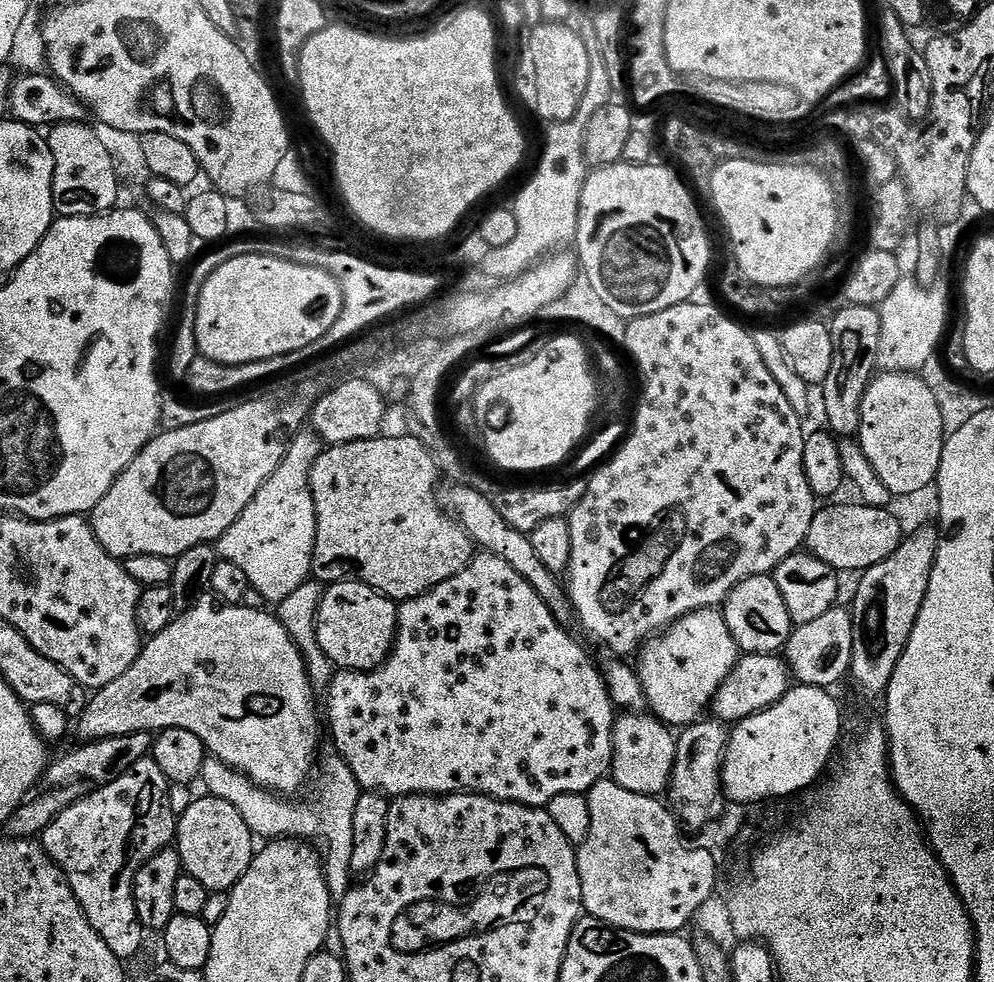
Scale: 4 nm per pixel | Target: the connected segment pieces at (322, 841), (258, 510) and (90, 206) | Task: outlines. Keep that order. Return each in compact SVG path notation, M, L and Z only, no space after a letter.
M338 754L331 755L324 760L324 773L320 776L320 789L316 792L313 804L295 804L295 799L281 798L277 793L268 792L258 787L244 773L236 772L215 758L205 759L200 780L208 787L205 789L211 795L222 798L222 802L230 802L230 806L242 814L242 822L246 822L253 837L260 839L261 836L264 842L281 838L311 842L324 866L324 883L328 885L328 895L342 898L350 887L348 876L353 875L350 850L354 846L354 806L358 806L362 789L344 759Z
M315 435L295 436L278 470L274 470L258 494L254 494L250 506L242 510L238 522L234 522L234 526L230 526L230 530L226 530L226 534L222 534L214 544L219 559L239 566L246 574L249 589L257 592L262 599L269 600L272 606L280 605L312 576L316 511L310 476L321 451L321 441Z
M91 123L53 124L47 133L50 152L54 158L53 206L55 215L100 216L117 207L116 199L122 183L116 177L118 165L108 150L98 142L95 127Z

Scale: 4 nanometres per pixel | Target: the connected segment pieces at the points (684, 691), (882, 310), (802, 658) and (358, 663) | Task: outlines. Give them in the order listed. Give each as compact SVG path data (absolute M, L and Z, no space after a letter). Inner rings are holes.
M703 608L686 614L680 620L675 620L663 632L653 636L639 649L639 656L640 665L636 664L634 669L640 678L651 715L655 716L661 724L687 726L697 723L705 715L718 686L722 686L722 682L736 664L738 649L724 621L723 611L716 608Z
M902 278L878 306L881 334L876 364L885 372L919 373L919 368L926 367L928 359L935 354L940 339L941 344L945 339L944 327L948 324L947 290L940 284L925 286L915 279L912 280ZM932 286L933 288L928 288Z
M837 606L822 614L822 618L814 618L814 622L793 627L788 643L782 649L782 656L788 665L789 673L799 683L831 689L832 684L848 676L852 657L851 611L847 607Z
M340 580L327 585L316 615L316 637L322 654L340 670L374 671L392 653L397 607L397 601L357 580Z

